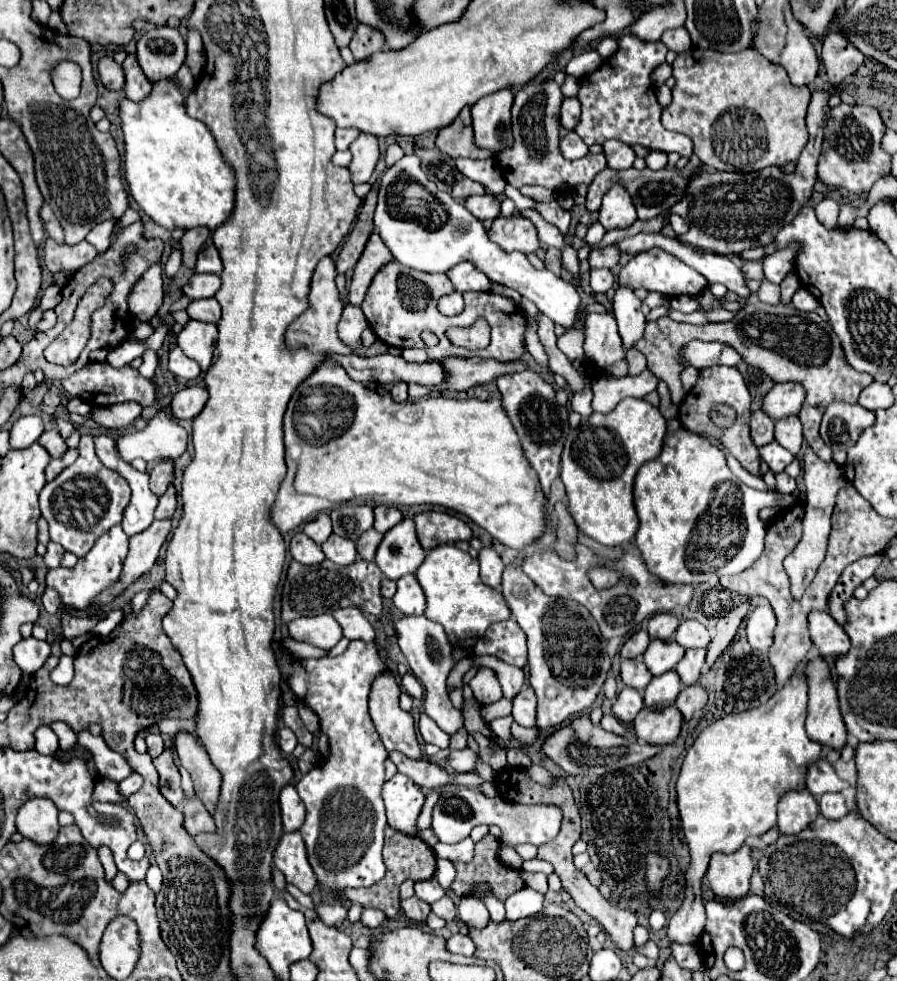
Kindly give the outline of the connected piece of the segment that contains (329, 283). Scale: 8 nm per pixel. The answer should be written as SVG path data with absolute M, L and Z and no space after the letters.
M324 257L312 275L312 283L310 283L310 293L308 293L308 309L290 323L290 327L286 329L286 347L288 349L308 349L312 353L336 353L336 355L360 355L358 351L354 351L352 347L348 347L340 337L338 337L338 320L344 309L344 301L338 293L336 287L336 267L332 263L330 257Z

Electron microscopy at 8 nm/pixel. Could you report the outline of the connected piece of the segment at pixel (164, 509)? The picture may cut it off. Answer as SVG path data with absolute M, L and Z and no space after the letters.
M170 485L166 489L166 493L160 497L160 503L156 507L154 517L156 519L168 519L174 515L174 511L176 511L176 489L174 489L174 485Z

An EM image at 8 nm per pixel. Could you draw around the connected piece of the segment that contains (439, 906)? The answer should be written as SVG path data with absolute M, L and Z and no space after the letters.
M444 895L440 901L432 903L432 911L434 911L436 915L444 917L448 923L454 921L454 917L456 917L456 905L454 905L454 901L452 901L450 895Z

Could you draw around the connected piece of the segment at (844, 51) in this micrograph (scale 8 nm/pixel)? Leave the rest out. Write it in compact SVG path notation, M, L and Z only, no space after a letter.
M832 31L822 41L822 63L828 73L828 81L834 83L834 87L840 87L840 83L854 75L858 67L864 63L864 55L852 47L842 33Z

